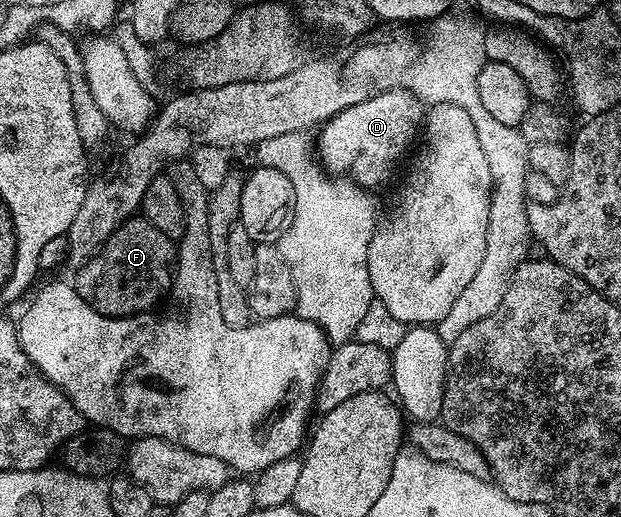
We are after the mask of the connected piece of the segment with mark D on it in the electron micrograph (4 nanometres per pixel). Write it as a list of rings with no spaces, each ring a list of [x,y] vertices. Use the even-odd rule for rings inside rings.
[[[395,89],[373,95],[352,109],[344,109],[322,124],[316,139],[316,154],[334,177],[348,177],[359,187],[382,187],[398,171],[402,158],[411,154],[414,138],[424,127],[424,104],[411,90]]]

